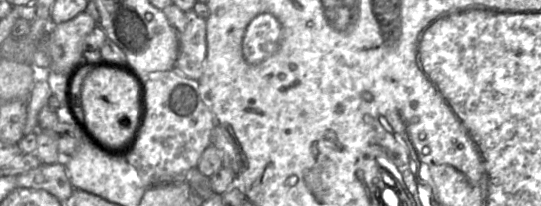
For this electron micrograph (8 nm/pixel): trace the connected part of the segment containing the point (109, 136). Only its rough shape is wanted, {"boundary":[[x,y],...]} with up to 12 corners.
{"boundary":[[117,69],[84,79],[83,121],[114,152],[141,113],[135,79]]}

